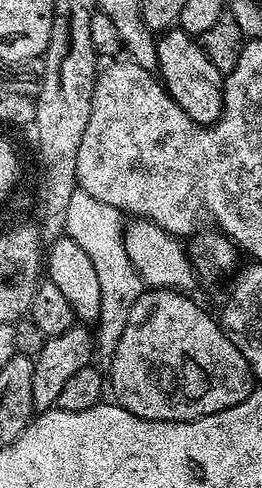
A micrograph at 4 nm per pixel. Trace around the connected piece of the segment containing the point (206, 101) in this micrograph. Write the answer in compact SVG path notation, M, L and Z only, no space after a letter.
M170 29L156 44L157 78L167 90L167 94L179 105L199 127L213 126L223 112L224 75L205 56L198 41L183 29Z

